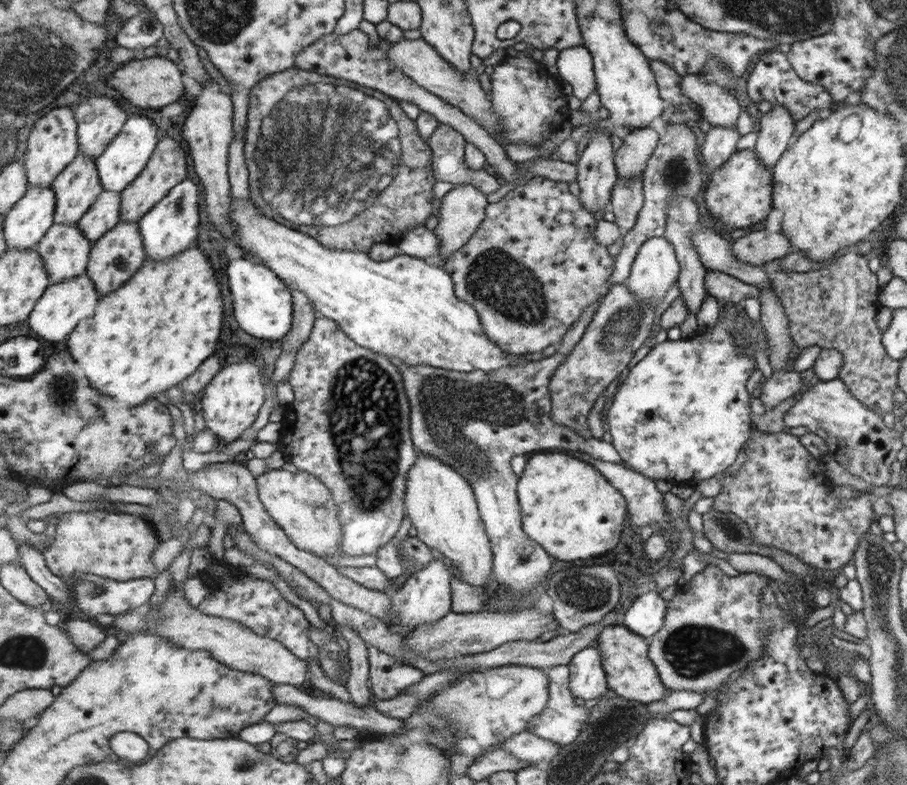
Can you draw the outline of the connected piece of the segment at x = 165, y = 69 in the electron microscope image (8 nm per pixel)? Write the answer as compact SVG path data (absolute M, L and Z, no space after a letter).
M158 55L138 57L115 67L113 73L108 75L107 84L115 88L122 99L141 108L163 108L177 102L185 94L183 71L179 70L175 61Z

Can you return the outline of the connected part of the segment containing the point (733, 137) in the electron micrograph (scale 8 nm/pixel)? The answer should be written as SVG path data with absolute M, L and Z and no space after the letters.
M711 126L705 133L705 139L700 145L700 162L710 170L715 170L733 153L735 143L740 137L737 127Z

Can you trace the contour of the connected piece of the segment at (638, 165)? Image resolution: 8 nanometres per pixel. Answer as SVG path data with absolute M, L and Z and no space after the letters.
M640 128L629 132L617 145L615 156L617 176L630 181L639 179L646 160L654 151L657 133L651 128Z

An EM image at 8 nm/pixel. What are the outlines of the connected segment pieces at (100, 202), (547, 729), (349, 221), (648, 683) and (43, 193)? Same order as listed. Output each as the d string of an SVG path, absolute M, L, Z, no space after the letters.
M103 191L96 203L85 213L78 227L93 245L121 221L122 192Z
M559 664L543 668L549 681L548 701L537 717L535 727L529 731L561 746L575 742L590 715L589 709L573 702L567 690L567 667Z
M291 67L283 72L264 78L252 88L247 110L247 122L244 128L245 154L249 171L249 199L267 218L279 222L288 228L316 238L327 249L349 250L367 253L377 243L395 245L400 236L410 228L424 224L428 216L437 214L433 200L437 200L437 179L433 168L433 149L429 148L416 131L415 121L411 120L397 101L389 96L373 91L362 84L350 80L324 75L315 71Z
M620 623L602 628L594 644L598 646L607 689L612 690L619 697L649 706L651 702L661 700L669 693L669 689L660 680L660 675L648 656L648 643L644 637L635 634Z
M53 186L31 187L6 214L4 233L9 249L35 249L56 220L57 197Z

